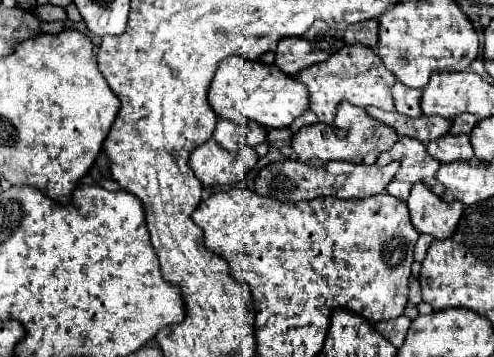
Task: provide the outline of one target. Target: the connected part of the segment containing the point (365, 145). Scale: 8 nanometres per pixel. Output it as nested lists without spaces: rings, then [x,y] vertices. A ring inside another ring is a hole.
[[[340,103],[332,125],[316,123],[316,125],[302,127],[292,137],[292,149],[298,153],[298,161],[308,163],[310,167],[322,167],[328,161],[348,161],[348,163],[374,165],[378,155],[392,149],[392,145],[396,141],[398,141],[398,135],[392,131],[392,127],[368,117],[366,111],[360,107],[352,107],[350,103]]]

